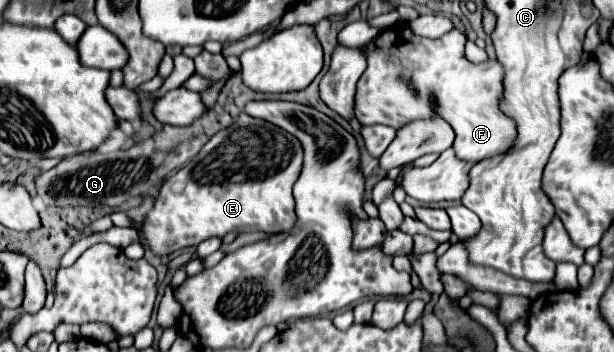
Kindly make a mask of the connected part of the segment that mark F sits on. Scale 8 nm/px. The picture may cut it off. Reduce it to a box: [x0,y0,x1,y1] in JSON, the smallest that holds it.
[356,23,516,163]

